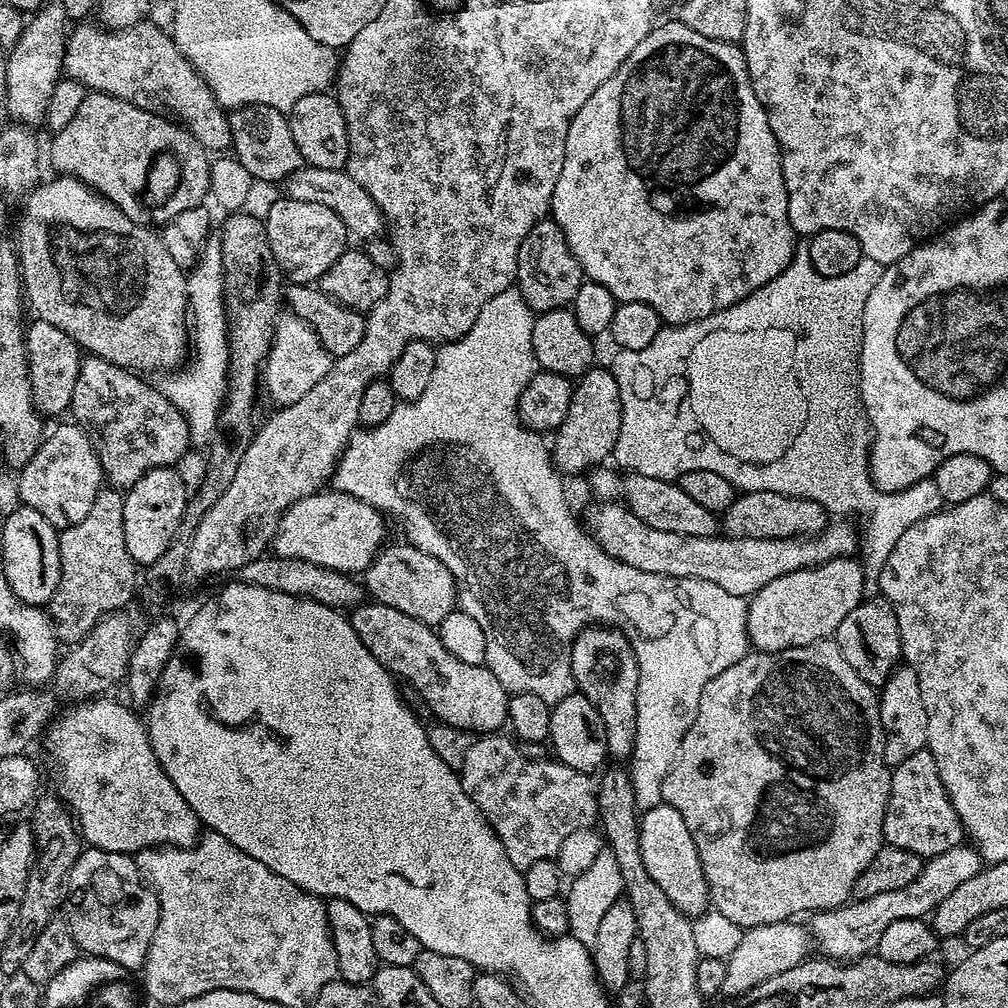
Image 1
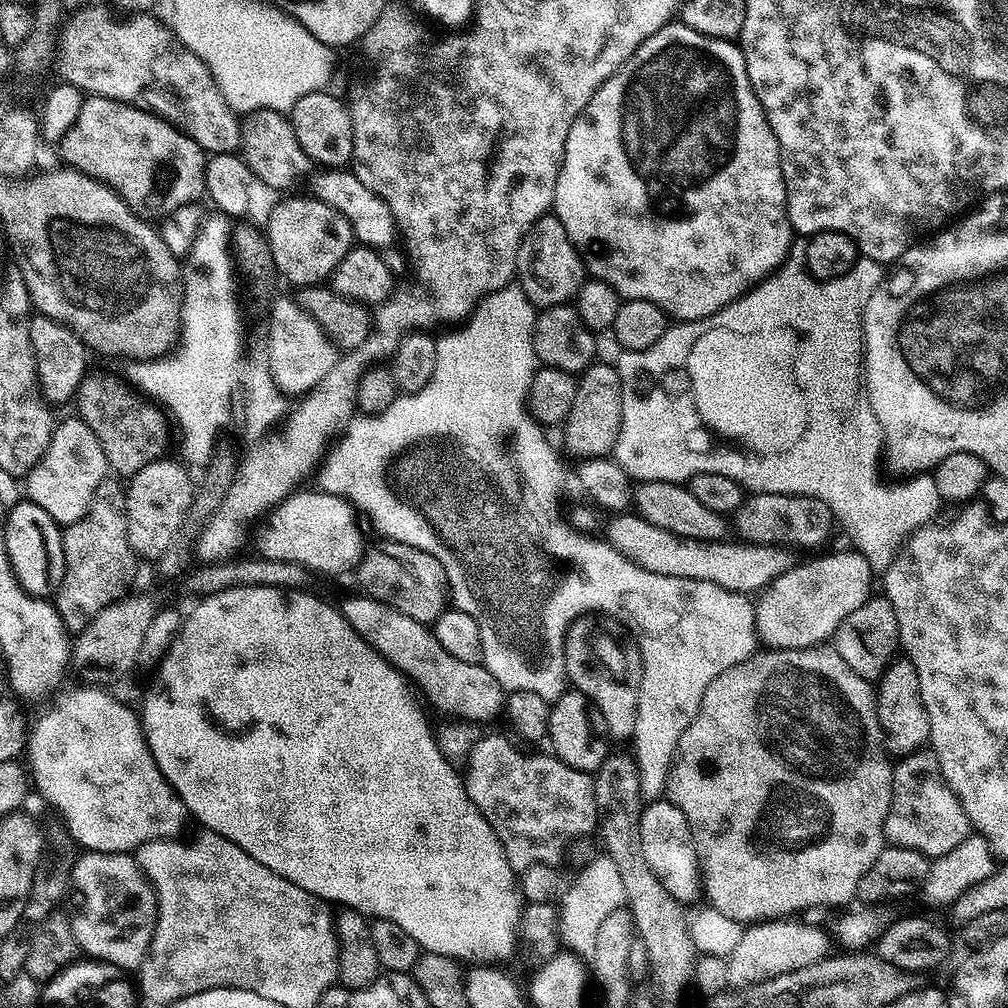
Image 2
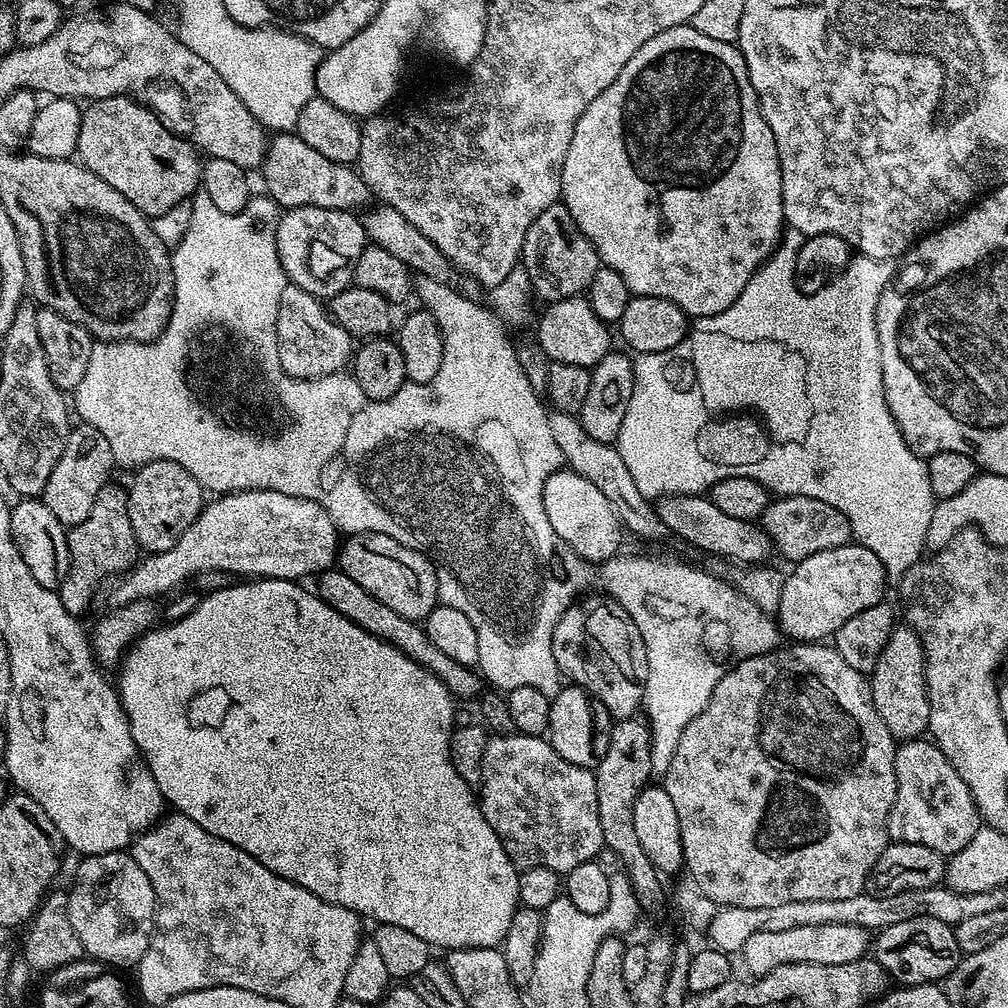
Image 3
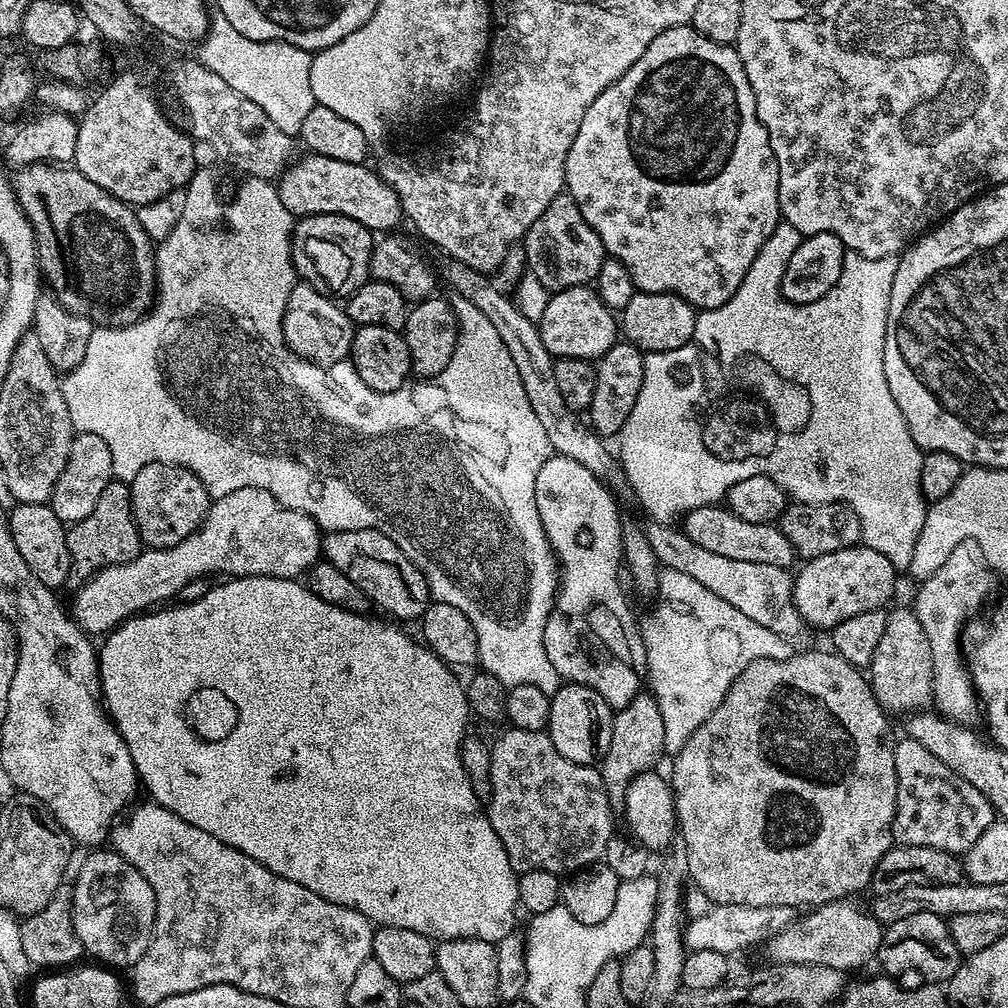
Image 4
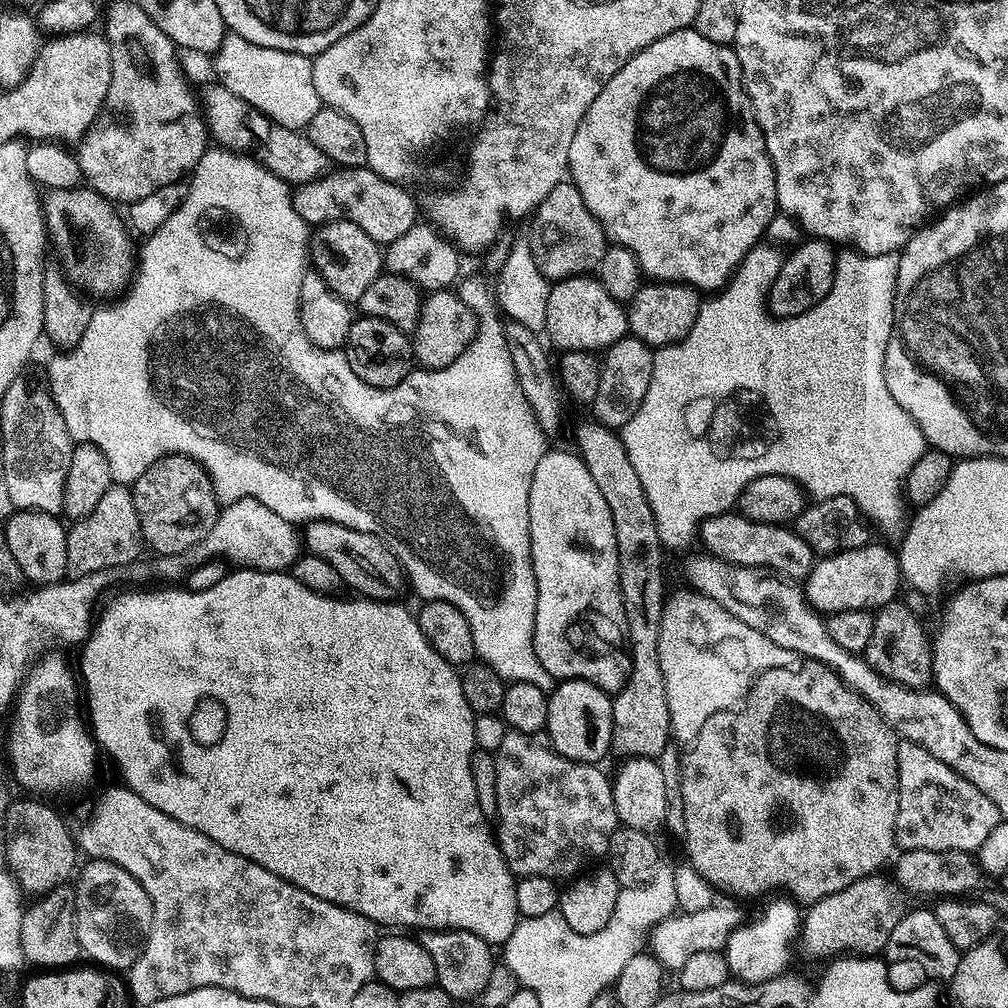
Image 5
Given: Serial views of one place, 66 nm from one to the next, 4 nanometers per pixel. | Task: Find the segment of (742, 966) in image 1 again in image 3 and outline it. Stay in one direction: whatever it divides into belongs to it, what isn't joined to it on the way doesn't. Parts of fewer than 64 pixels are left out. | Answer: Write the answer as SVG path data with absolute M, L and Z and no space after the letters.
M827 924L826 926L797 926L794 930L766 930L762 934L754 934L746 941L742 953L744 964L748 967L749 977L759 978L765 976L770 970L787 964L829 964L838 966L842 962L854 962L865 955L870 948L870 936L865 929L849 924Z

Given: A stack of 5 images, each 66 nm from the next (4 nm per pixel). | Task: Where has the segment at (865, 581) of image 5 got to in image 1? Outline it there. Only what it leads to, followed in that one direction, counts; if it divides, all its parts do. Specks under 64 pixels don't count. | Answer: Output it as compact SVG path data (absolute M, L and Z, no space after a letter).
M843 556L828 560L825 564L815 564L813 568L782 574L782 578L774 578L774 582L766 582L766 586L762 586L762 590L748 600L749 645L757 652L777 652L829 639L838 626L842 626L842 618L846 618L846 614L850 614L850 610L865 599L864 576L866 569L859 559Z

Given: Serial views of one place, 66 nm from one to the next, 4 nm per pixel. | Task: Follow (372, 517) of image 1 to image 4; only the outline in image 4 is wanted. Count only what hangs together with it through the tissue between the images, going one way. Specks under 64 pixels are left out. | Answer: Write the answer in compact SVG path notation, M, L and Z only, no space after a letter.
M246 486L242 490L234 490L234 494L226 494L222 498L212 500L208 512L200 524L200 529L169 548L145 547L136 553L130 562L107 564L100 572L94 573L75 589L76 597L70 604L70 615L77 626L87 632L89 637L100 638L105 634L131 620L133 616L151 609L153 606L164 606L175 601L186 586L186 582L194 582L194 578L202 578L212 572L225 572L228 578L237 576L283 576L300 578L307 573L313 564L322 556L322 532L316 522L298 510L281 508L266 490Z

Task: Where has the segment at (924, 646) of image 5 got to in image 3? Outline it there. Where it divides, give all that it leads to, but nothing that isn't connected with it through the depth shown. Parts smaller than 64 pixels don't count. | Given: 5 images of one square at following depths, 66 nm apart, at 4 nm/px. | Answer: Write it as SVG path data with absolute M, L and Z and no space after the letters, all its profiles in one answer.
M907 626L893 627L890 638L878 654L878 662L870 673L874 710L882 722L886 722L886 730L890 730L893 740L919 740L928 732L930 722L930 698L926 690L924 677L924 651L918 634Z

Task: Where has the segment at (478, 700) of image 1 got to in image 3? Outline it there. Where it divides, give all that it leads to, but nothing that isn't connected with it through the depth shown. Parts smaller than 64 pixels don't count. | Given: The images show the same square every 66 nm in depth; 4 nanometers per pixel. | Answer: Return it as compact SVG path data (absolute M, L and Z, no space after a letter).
M333 566L328 571L319 573L317 580L320 581L314 585L314 591L322 602L326 602L326 606L338 610L343 616L350 618L350 622L362 626L370 634L382 638L388 644L393 644L423 668L429 668L452 691L453 697L459 698L461 701L463 701L462 699L468 700L471 696L472 699L479 697L482 691L482 677L479 671L473 670L469 665L454 662L454 658L442 654L442 650L438 650L438 646L434 646L434 642L430 642L430 638L417 621L402 618L402 614L390 610L390 606L378 602L378 598L374 598L374 594L366 594L366 590L362 590L362 586L358 586L358 582L354 582L354 578L350 578L350 574L341 572L339 567Z

